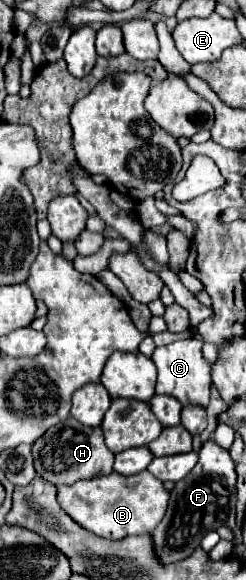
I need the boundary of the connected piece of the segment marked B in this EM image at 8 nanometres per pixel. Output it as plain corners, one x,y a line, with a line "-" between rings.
147,470
135,476
111,472
109,476
97,476
93,480
77,480
75,484
59,486
57,500
61,508
85,530
107,540
121,540
127,536
151,534
165,516
169,492
163,488
163,482

